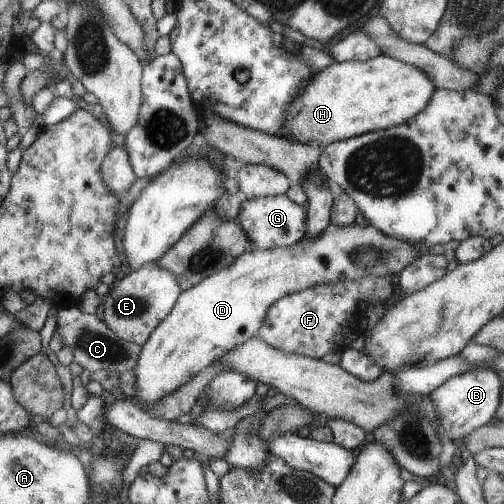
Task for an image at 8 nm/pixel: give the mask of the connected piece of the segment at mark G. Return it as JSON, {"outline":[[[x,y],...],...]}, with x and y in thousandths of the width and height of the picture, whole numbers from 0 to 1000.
{"outline":[[[565,387],[510,389],[478,401],[468,437],[498,476],[498,494],[562,492],[591,480],[605,464],[607,417]]]}

